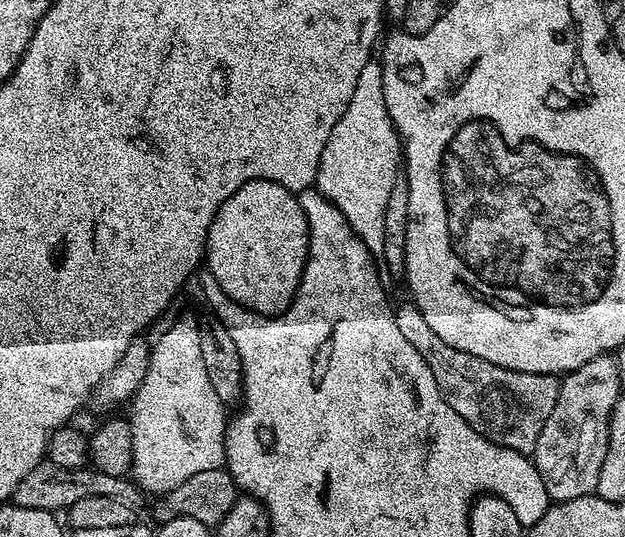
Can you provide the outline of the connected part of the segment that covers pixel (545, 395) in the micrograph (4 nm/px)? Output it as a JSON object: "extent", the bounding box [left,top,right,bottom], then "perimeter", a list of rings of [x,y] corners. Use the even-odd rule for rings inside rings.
{"extent":[394,299,561,455],"perimeter":[[[405,299],[400,306],[397,304],[394,316],[398,331],[402,331],[410,347],[426,359],[446,403],[450,403],[450,407],[454,407],[454,411],[458,411],[474,431],[484,434],[495,445],[505,445],[525,455],[533,452],[542,427],[558,400],[561,378],[557,374],[527,373],[498,367],[486,359],[478,359],[478,355],[466,355],[466,351],[458,351],[442,343],[442,339],[430,331],[430,323],[426,323],[422,311],[411,299]]]}

